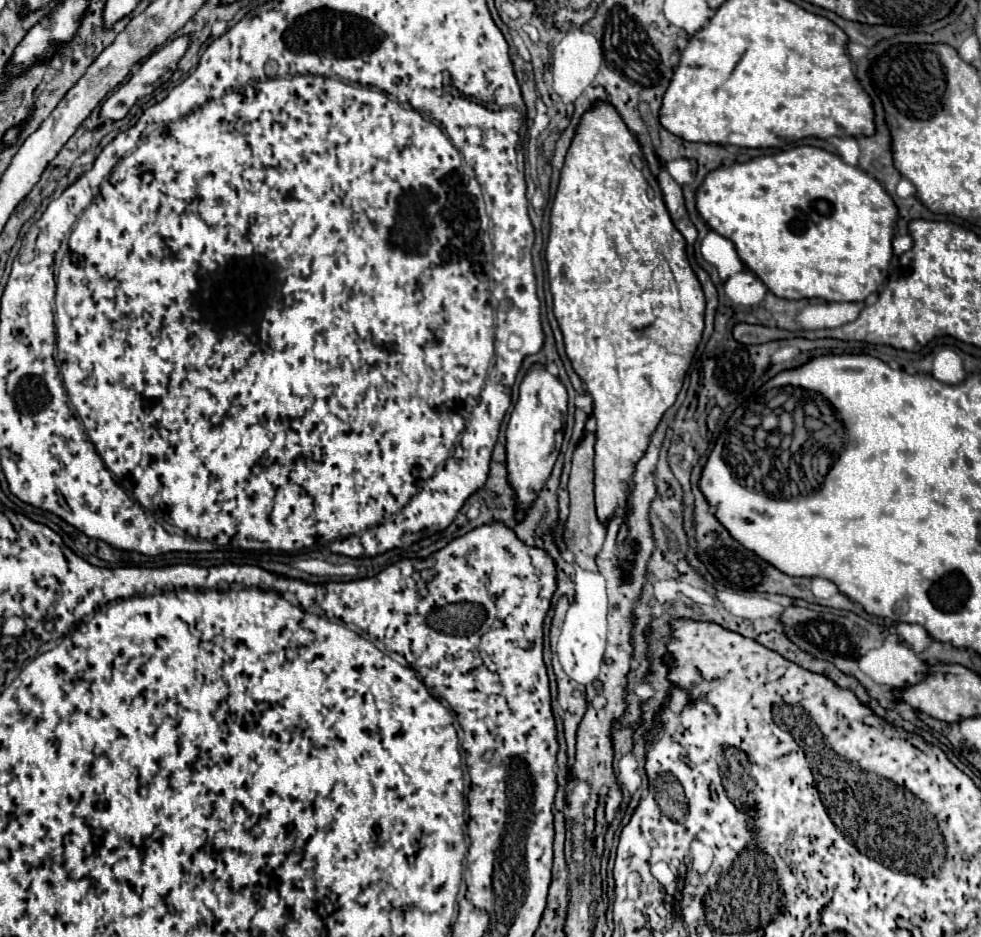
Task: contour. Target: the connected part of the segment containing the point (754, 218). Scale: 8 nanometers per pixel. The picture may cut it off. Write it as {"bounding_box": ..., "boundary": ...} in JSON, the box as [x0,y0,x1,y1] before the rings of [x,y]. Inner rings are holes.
{"bounding_box":[697,146,897,302],"boundary":[[[797,146],[797,148],[785,150],[785,152],[779,152],[773,156],[759,156],[759,158],[749,160],[749,162],[743,162],[743,164],[735,162],[731,166],[721,166],[721,168],[709,172],[707,178],[703,180],[701,188],[697,190],[697,210],[711,224],[711,230],[729,238],[735,244],[737,254],[743,258],[745,266],[751,272],[755,272],[761,282],[765,282],[769,292],[773,292],[779,298],[787,298],[787,300],[819,298],[819,300],[827,300],[827,302],[863,302],[869,294],[873,294],[885,282],[885,278],[889,274],[889,262],[893,256],[891,244],[895,238],[895,222],[897,222],[897,206],[895,206],[893,198],[867,172],[863,172],[857,166],[845,164],[839,156],[829,154],[821,148]]]}

